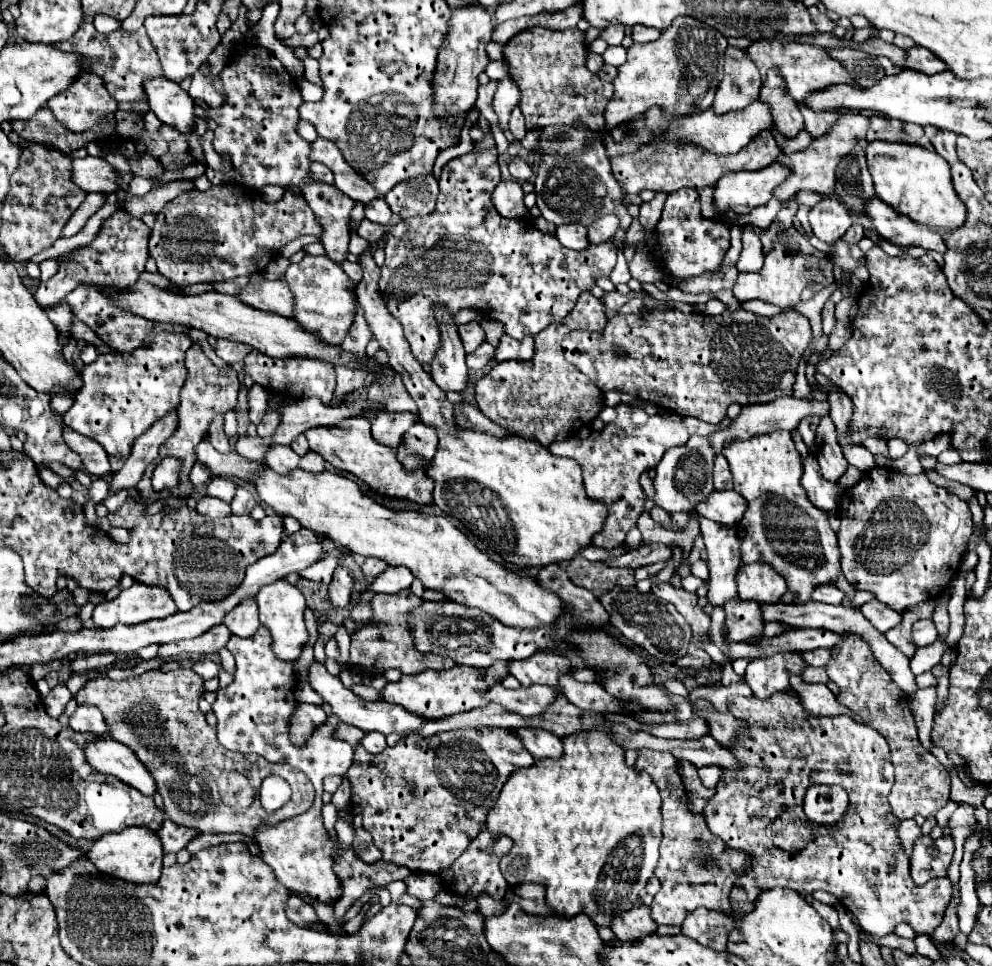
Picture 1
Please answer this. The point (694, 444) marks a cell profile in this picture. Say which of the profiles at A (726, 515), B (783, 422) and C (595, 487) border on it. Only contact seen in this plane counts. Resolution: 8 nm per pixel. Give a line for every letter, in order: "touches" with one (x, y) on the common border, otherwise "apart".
A: touches (703, 500)
B: touches (711, 445)
C: touches (670, 449)

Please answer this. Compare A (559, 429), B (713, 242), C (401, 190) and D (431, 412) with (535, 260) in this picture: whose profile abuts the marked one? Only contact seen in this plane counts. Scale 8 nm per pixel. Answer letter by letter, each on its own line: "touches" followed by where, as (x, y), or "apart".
A: touches (547, 326)
B: apart
C: touches (434, 207)
D: touches (397, 319)

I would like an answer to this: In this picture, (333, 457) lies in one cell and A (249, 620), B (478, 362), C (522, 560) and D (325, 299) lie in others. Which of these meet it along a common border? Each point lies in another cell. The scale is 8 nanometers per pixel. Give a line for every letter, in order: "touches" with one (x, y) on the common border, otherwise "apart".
A: apart
B: apart
C: touches (432, 482)
D: apart

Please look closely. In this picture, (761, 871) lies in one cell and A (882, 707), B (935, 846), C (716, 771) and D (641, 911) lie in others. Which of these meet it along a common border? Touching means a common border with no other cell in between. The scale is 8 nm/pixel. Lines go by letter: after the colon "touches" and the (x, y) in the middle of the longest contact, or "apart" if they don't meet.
A: touches (892, 766)
B: touches (925, 882)
C: touches (719, 780)
D: apart

